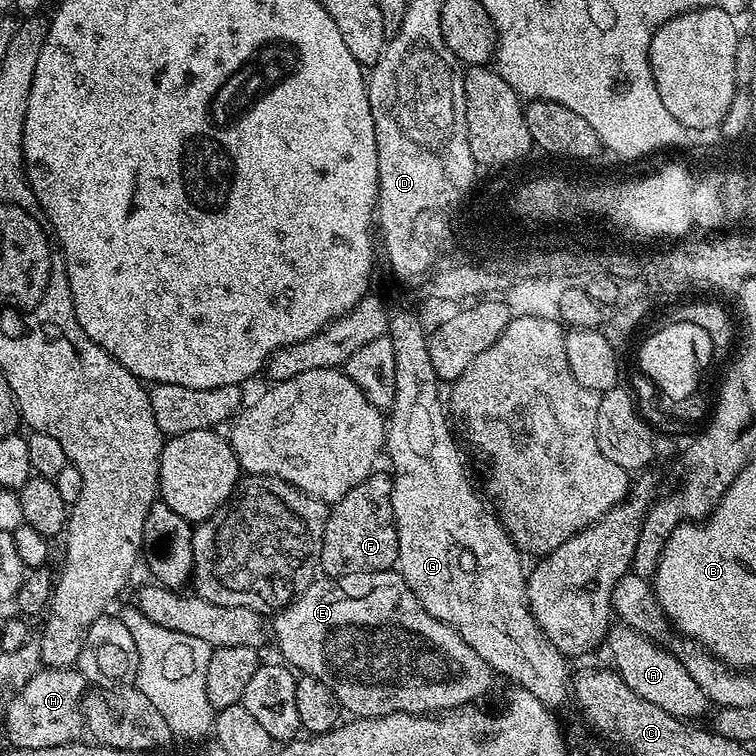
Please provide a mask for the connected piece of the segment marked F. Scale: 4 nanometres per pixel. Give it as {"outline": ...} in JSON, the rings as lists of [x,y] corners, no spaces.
{"outline":[[[373,471],[331,505],[320,539],[318,568],[325,577],[387,572],[398,561],[398,530],[392,505],[392,476]]]}

